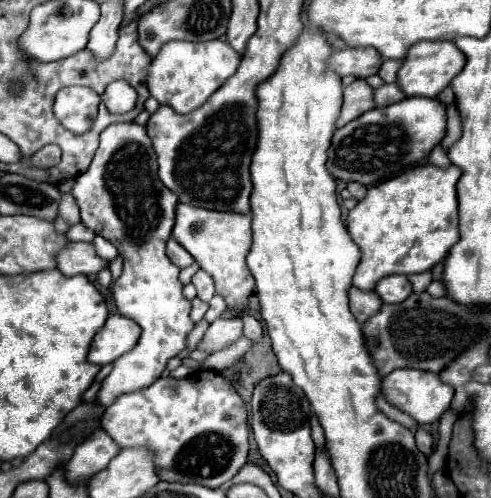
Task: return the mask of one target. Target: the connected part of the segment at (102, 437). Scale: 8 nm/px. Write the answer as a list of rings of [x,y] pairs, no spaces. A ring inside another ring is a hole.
[[[98,428],[88,440],[76,446],[74,456],[66,466],[66,478],[70,482],[88,482],[88,478],[108,466],[108,462],[118,454],[120,446]]]

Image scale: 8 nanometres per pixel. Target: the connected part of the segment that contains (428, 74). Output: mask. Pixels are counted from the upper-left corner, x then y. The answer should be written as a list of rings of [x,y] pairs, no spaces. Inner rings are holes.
[[[428,40],[418,42],[406,52],[402,68],[398,70],[398,86],[402,86],[406,96],[436,98],[464,68],[464,64],[466,64],[464,54],[452,42],[428,42]]]

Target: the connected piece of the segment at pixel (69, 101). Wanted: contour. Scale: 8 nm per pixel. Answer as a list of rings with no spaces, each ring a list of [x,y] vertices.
[[[68,86],[56,94],[54,114],[74,134],[84,134],[92,128],[98,116],[100,96],[86,86]]]

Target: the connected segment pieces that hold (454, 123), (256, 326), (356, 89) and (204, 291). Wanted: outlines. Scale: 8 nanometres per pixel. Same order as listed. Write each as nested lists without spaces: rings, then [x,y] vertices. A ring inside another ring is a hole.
[[[455,102],[447,108],[446,136],[442,140],[442,148],[448,152],[448,148],[457,142],[462,135],[461,118]]]
[[[246,312],[242,314],[242,322],[244,322],[244,336],[250,338],[252,342],[258,342],[262,338],[262,324]]]
[[[354,80],[350,86],[344,88],[344,104],[336,128],[346,126],[354,118],[362,116],[366,110],[374,108],[374,90],[364,80]]]
[[[204,270],[196,272],[196,276],[192,278],[192,284],[196,286],[198,290],[198,298],[204,300],[204,302],[210,302],[212,296],[216,294],[216,288],[214,288],[214,280],[210,278],[210,274],[206,274]]]

